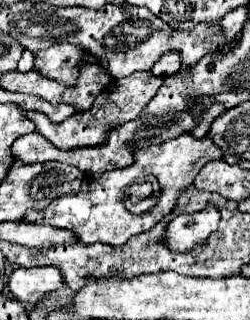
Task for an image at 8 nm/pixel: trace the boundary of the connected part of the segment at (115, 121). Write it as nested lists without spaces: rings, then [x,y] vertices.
[[[133,73],[125,79],[115,79],[115,83],[111,83],[109,87],[105,87],[105,91],[101,91],[101,95],[95,99],[93,107],[87,113],[77,113],[59,125],[51,123],[43,113],[37,111],[27,111],[25,115],[37,125],[37,131],[61,151],[71,151],[73,147],[97,147],[97,143],[105,143],[105,135],[109,135],[109,131],[123,125],[125,121],[135,119],[159,91],[161,83],[163,79],[155,77],[153,73]]]

